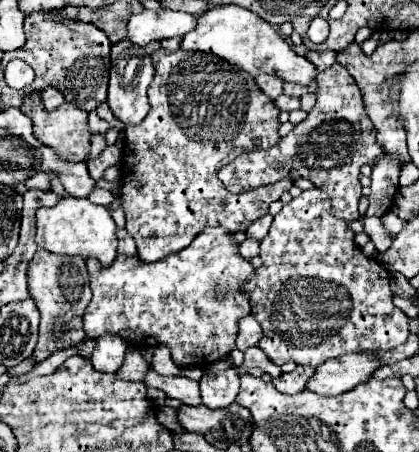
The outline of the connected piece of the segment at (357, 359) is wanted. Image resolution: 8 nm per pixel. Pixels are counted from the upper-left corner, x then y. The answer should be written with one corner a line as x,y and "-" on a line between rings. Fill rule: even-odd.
344,354
316,368
316,374
306,382
306,390
322,396
338,396
368,380
380,366
372,354

